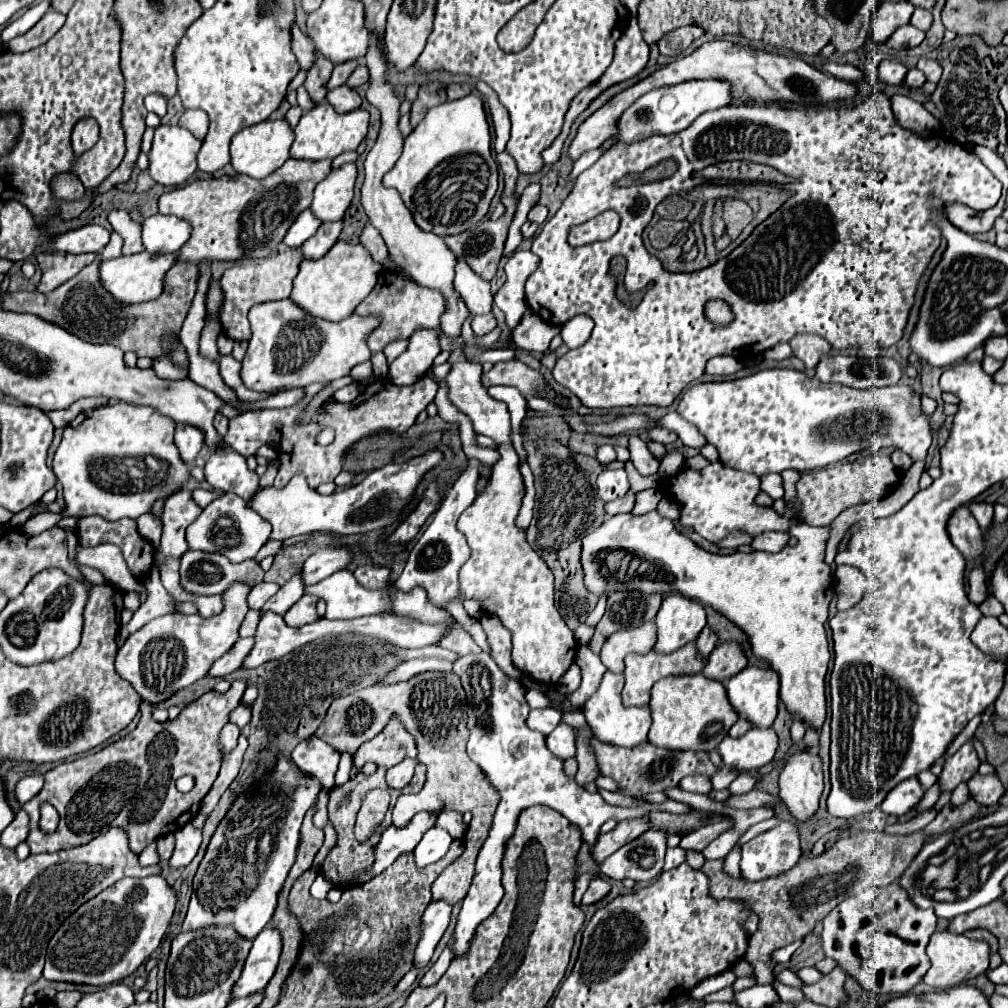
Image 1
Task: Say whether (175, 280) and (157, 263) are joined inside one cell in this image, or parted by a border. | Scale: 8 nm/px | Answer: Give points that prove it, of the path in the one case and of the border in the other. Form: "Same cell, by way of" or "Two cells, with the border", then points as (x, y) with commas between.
Two cells, with the border (119, 302), (139, 304), (140, 302), (158, 298), (162, 294), (168, 270), (171, 270), (172, 266), (179, 261)

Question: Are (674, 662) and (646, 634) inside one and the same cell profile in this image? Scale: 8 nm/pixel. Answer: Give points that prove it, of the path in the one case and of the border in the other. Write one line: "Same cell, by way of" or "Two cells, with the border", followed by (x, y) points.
Two cells, with the border (623, 673), (623, 671), (625, 670), (625, 657), (628, 654), (645, 654), (650, 652), (650, 650), (654, 649)

